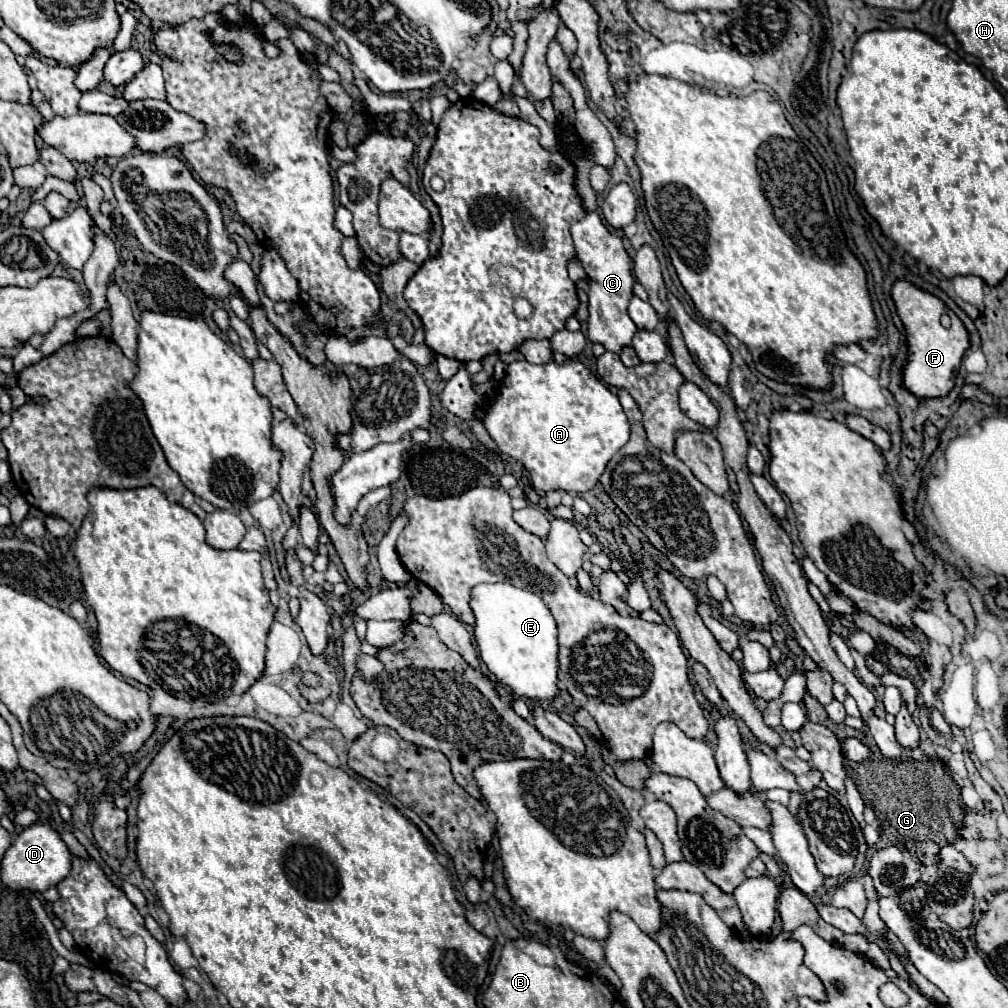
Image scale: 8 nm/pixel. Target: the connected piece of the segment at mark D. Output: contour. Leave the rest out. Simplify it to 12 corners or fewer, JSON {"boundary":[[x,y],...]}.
{"boundary":[[33,823],[1,861],[7,889],[43,893],[73,855],[53,827]]}

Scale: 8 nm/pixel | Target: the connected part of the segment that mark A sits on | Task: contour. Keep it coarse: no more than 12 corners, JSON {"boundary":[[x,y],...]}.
{"boundary":[[577,359],[513,361],[483,425],[539,493],[591,491],[631,435]]}

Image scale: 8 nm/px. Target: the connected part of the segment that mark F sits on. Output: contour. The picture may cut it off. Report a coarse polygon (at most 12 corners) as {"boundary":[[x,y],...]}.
{"boundary":[[905,279],[893,301],[907,329],[903,381],[921,397],[947,395],[969,331],[947,305]]}

